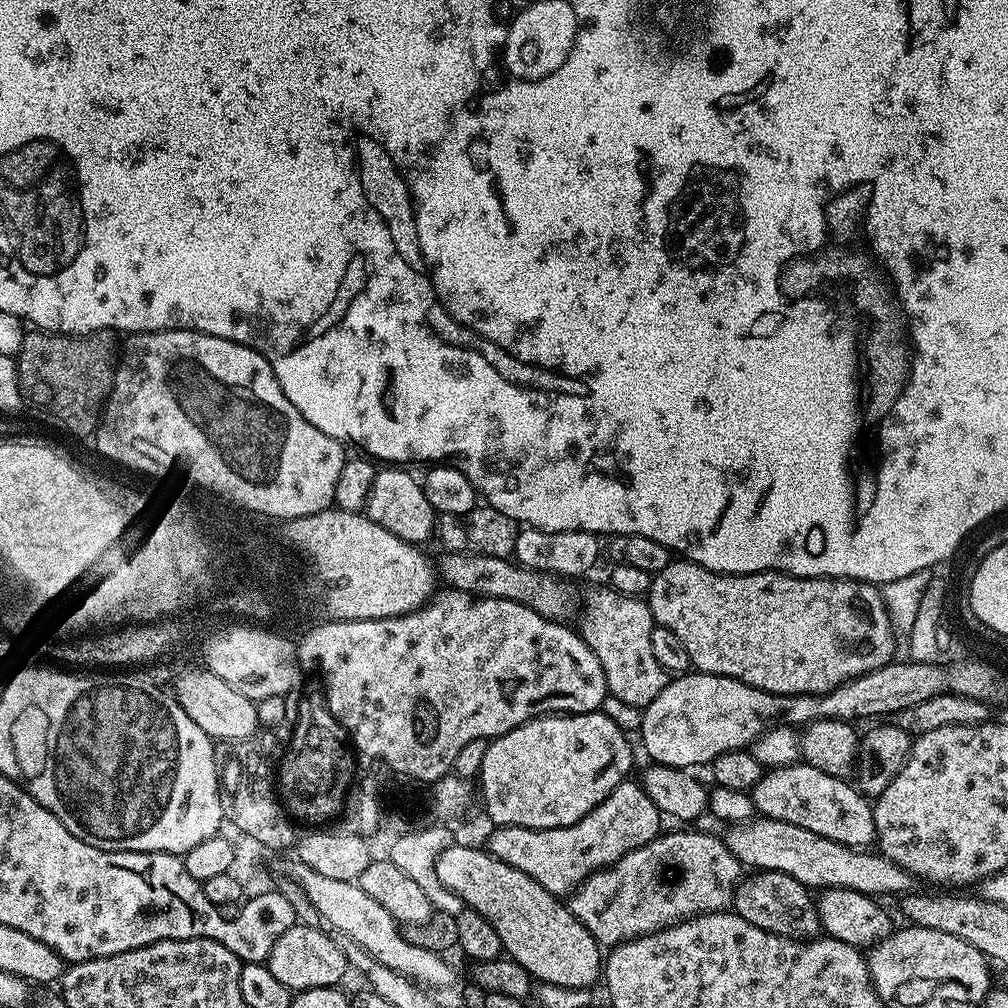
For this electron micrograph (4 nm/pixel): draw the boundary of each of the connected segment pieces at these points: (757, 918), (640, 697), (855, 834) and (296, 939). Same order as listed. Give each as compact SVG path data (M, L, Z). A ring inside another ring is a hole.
M753 871L749 878L741 879L732 893L731 907L750 926L758 926L770 934L791 940L815 940L821 935L820 912L816 909L813 893L790 874Z
M610 586L596 588L585 600L583 597L579 620L580 637L584 639L586 646L590 646L590 650L594 650L598 662L602 662L602 674L606 674L609 696L622 698L622 702L630 702L630 706L638 706L642 710L647 704L654 702L654 698L658 698L658 694L662 694L662 690L669 682L670 674L665 668L658 666L650 647L650 634L654 627L654 621L652 611L648 608L647 599L627 596L616 592Z
M803 762L788 764L784 768L765 771L760 780L750 789L753 809L761 817L778 822L794 822L794 826L803 826L806 830L814 830L814 834L822 834L822 838L830 838L839 844L861 850L876 844L876 827L874 826L873 805L869 797L847 779L831 776L814 766Z
M297 923L270 950L267 958L268 969L282 986L292 989L293 993L305 992L311 988L330 988L339 985L340 979L350 972L349 964L335 939L327 931L320 932L319 927Z

